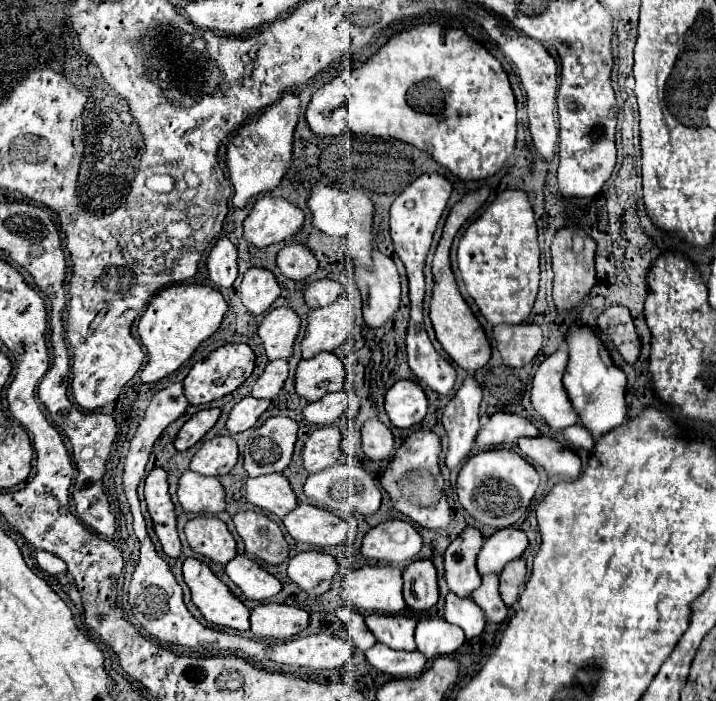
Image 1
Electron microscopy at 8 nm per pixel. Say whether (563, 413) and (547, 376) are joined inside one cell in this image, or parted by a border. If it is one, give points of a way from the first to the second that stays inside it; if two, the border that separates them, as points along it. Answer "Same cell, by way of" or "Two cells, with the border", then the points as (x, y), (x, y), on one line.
Same cell, by way of (553, 413)

